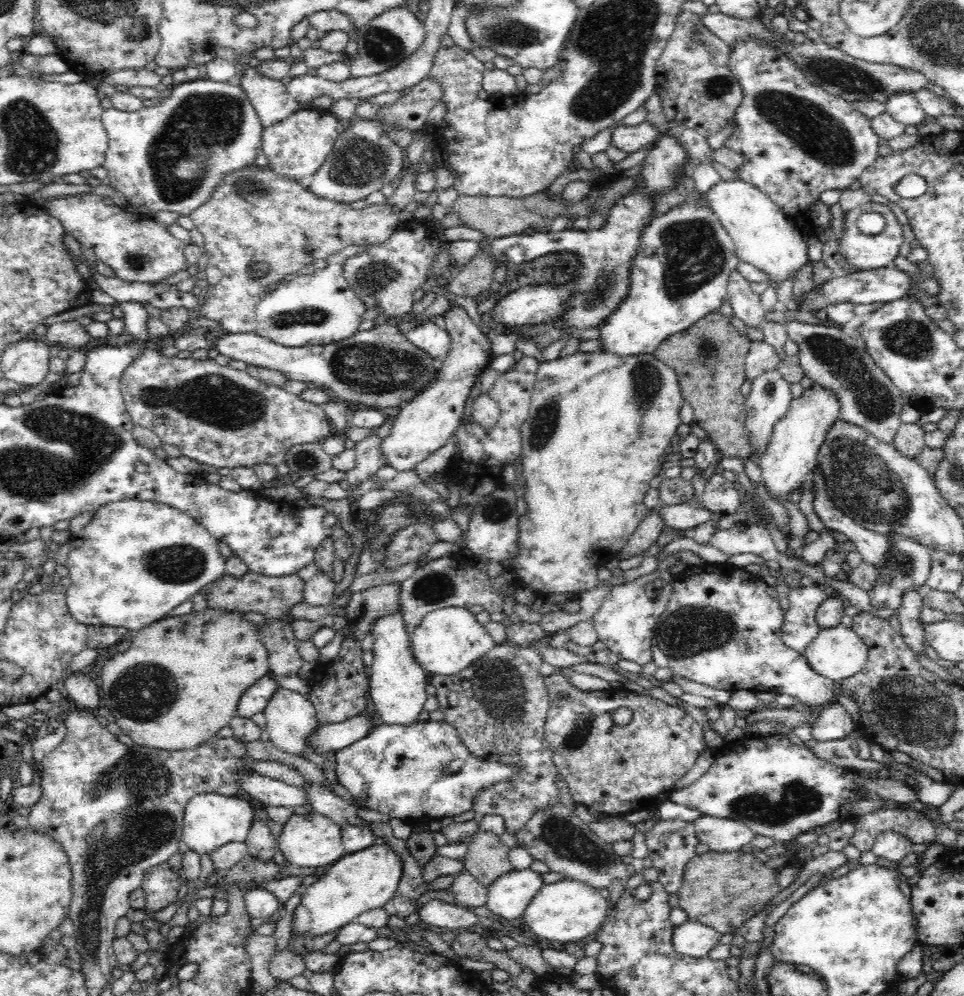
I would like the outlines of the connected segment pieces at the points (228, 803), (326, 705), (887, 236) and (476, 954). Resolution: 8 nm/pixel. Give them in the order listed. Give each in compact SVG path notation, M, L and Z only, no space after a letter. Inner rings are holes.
M204 793L194 795L187 803L183 814L183 833L181 840L198 854L210 854L229 842L245 842L254 822L252 800L236 795Z
M345 638L341 644L339 654L329 663L316 663L312 672L314 684L306 698L312 702L316 709L316 717L319 724L327 725L339 723L357 714L366 708L365 693L369 686L370 667L365 667L362 661L363 651L360 645L361 640Z
M873 201L867 202L866 204L857 206L852 210L844 212L844 231L839 236L839 252L844 256L848 264L852 264L858 271L872 270L878 268L884 268L891 266L893 260L898 255L898 250L904 242L904 236L902 235L902 225L896 219L894 213L888 205L876 203ZM867 212L880 213L881 216L886 220L887 226L885 230L882 230L880 234L874 234L872 236L866 236L858 229L858 216Z
M460 932L456 934L451 948L460 958L470 957L476 961L487 961L496 968L510 973L517 978L521 973L521 967L507 953L494 951L487 946L486 939L476 932Z

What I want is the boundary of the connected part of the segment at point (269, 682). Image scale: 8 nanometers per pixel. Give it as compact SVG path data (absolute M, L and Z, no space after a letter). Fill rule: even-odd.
M269 674L263 676L244 692L238 704L237 715L250 719L257 712L263 712L268 701L272 699L279 688L276 680Z

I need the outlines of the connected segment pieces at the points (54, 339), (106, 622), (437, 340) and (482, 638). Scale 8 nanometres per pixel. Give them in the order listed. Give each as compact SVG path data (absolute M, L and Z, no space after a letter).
M72 320L47 326L44 338L46 338L46 344L59 345L68 350L79 350L88 344L94 344L95 339L86 333L84 325Z
M124 499L116 502L109 502L104 506L95 510L89 524L86 524L77 534L73 535L69 541L72 550L66 566L69 570L69 577L72 580L70 586L67 587L67 607L71 615L84 625L94 626L120 626L129 631L137 631L153 622L159 621L167 616L168 612L176 608L179 604L186 602L188 598L200 592L204 586L209 586L212 582L216 582L220 576L224 576L227 560L224 560L220 550L218 550L219 540L214 538L204 526L202 526L191 515L176 510L170 505L165 505L161 502L140 501L135 499Z
M432 319L422 321L418 326L408 330L405 335L414 346L438 362L441 362L450 350L451 336L446 329L438 327Z
M448 607L424 615L411 635L416 663L432 675L453 675L483 657L495 645L494 639L475 615L465 608Z

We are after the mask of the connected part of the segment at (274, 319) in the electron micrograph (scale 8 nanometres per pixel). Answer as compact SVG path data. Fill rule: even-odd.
M356 244L346 246L346 248L325 260L327 262L325 268L316 269L313 274L296 274L292 280L280 283L278 288L266 293L256 305L254 333L280 344L280 346L290 346L292 348L340 342L340 340L356 334L358 326L362 322L362 314L366 312L366 305L356 295L348 281L344 280L344 262L349 256L362 253L365 249L366 246L356 246Z

